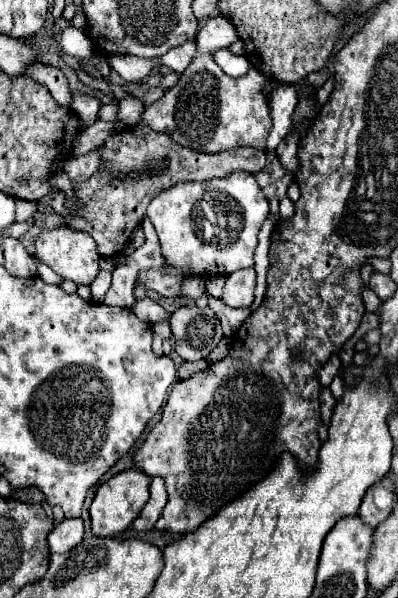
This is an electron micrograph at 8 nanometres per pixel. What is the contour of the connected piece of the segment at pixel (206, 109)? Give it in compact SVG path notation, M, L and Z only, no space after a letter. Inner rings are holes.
M214 16L206 20L206 24L200 28L196 36L196 44L200 44L200 50L192 58L190 66L180 74L176 86L166 90L166 94L158 102L144 108L142 118L134 126L148 124L156 132L160 132L160 126L176 126L170 134L172 140L200 152L222 152L240 146L264 148L266 136L272 128L268 98L264 98L262 94L262 84L266 82L266 76L226 76L214 62L212 54L208 54L208 30L212 30L212 24L230 22L224 16Z

